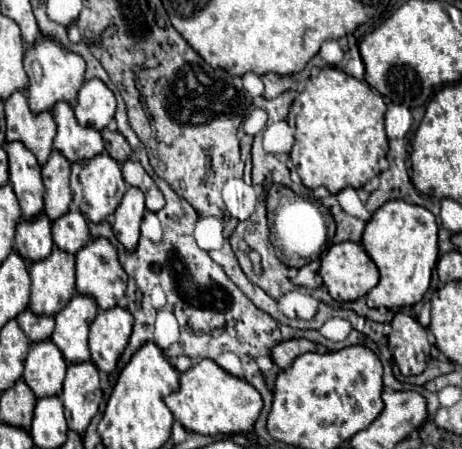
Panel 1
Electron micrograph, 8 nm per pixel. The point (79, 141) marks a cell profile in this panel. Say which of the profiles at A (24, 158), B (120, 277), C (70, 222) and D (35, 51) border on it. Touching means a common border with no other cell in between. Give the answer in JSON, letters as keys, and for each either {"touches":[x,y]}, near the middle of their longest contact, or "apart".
{"A":"apart","B":"apart","C":"apart","D":{"touches":[61,101]}}

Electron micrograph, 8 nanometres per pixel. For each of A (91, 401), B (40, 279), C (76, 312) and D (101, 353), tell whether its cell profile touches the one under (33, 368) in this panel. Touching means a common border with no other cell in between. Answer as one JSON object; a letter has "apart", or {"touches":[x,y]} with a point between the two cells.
{"A":{"touches":[64,380]},"B":"apart","C":{"touches":[60,350]},"D":"apart"}

